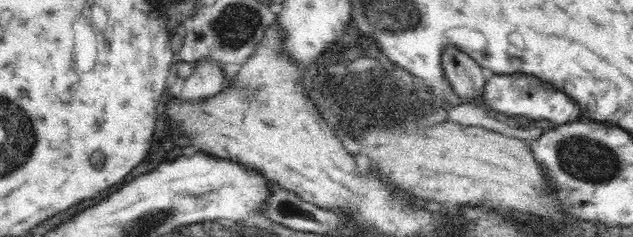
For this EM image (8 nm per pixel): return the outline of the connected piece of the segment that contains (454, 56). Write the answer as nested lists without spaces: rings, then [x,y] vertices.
[[[453,46],[441,52],[441,62],[444,76],[453,86],[453,93],[465,103],[481,102],[486,86],[481,66],[477,66],[466,52]]]

